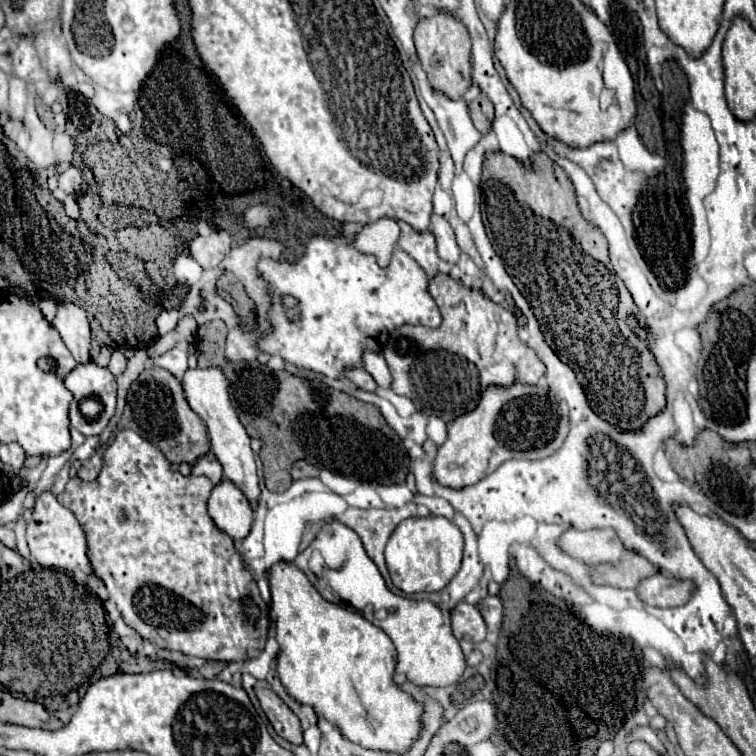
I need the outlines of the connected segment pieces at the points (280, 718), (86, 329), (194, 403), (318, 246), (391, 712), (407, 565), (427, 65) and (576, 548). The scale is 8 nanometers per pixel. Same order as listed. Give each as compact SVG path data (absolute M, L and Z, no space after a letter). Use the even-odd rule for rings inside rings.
M256 687L256 695L258 701L268 717L268 721L272 723L274 731L284 737L286 741L290 741L292 745L302 745L302 727L298 717L288 709L288 705L270 689L270 687Z
M60 303L52 325L60 331L76 363L90 361L90 325L86 311L74 303Z
M216 367L188 369L186 375L184 375L184 393L186 393L186 399L188 399L190 407L204 419L204 423L208 427L212 453L214 453L216 461L222 465L224 477L228 481L236 483L236 487L240 487L240 491L246 495L248 501L258 501L260 485L258 485L254 453L250 449L250 437L248 437L244 425L240 423L236 411L230 405L228 381L226 381L224 373Z
M398 223L398 247L392 253L388 267L380 267L374 255L364 255L349 244L351 236L361 231L362 224L346 225L345 240L314 237L306 243L306 251L296 263L276 261L270 257L258 261L258 275L270 287L272 297L268 309L272 331L256 341L258 351L280 355L298 369L308 369L332 379L340 379L346 369L364 367L364 351L380 353L384 345L380 339L396 331L396 327L440 327L442 317L432 295L428 293L428 283L430 277L438 273L448 275L452 271L452 265L438 257L436 241L430 231L418 233L410 225ZM286 295L298 301L300 317L296 321L288 319L286 309L282 307L282 297Z
M276 563L268 573L268 581L272 591L270 611L276 617L274 629L276 629L276 639L280 643L280 653L276 657L278 661L276 671L290 697L294 697L298 703L310 705L318 717L336 725L344 739L364 749L406 753L412 747L412 743L420 737L422 703L394 683L396 649L394 643L388 639L388 635L370 621L366 621L358 611L326 601L312 587L308 577L292 563ZM364 715L370 717L374 729L366 727ZM350 721L358 723L358 727L364 729L350 729Z
M424 517L424 519L406 519L392 533L386 543L386 565L390 571L392 583L404 593L422 593L422 591L440 591L460 569L464 539L460 529L444 517Z
M440 13L428 19L422 19L414 33L416 51L420 57L420 65L426 71L428 83L434 91L440 91L448 99L462 99L472 83L472 67L470 67L470 35L466 27L452 15Z
M566 529L558 539L560 549L584 563L614 563L626 551L612 529L578 531Z

